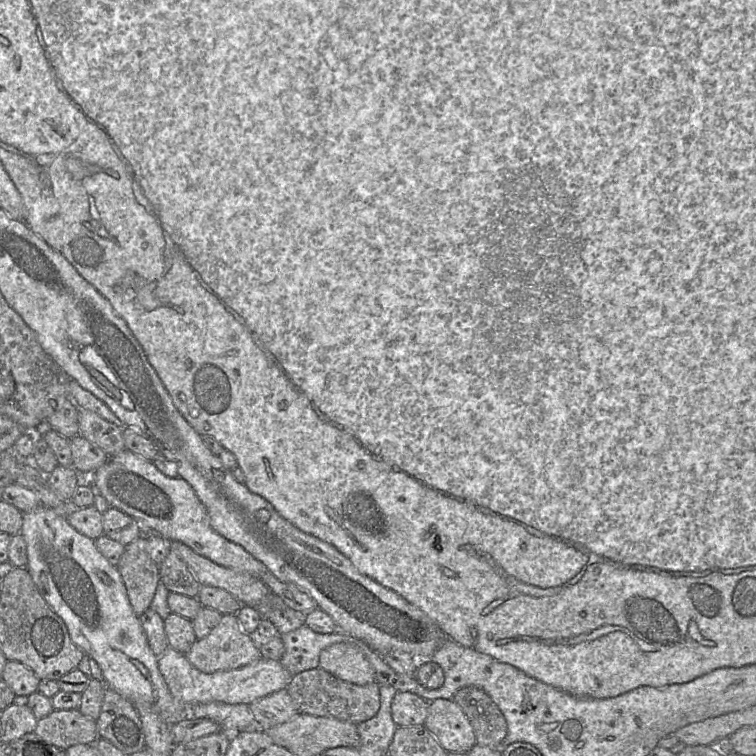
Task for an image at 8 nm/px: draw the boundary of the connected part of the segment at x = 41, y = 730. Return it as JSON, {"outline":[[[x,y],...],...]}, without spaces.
{"outline":[[[78,709],[53,710],[37,721],[33,732],[46,743],[63,750],[77,744],[92,745],[99,738],[96,720],[83,715]]]}

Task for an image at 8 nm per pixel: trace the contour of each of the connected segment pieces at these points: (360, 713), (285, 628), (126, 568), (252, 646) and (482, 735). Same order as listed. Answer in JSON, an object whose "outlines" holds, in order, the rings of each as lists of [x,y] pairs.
{"outlines":[[[[319,666],[292,676],[287,685],[294,705],[301,714],[334,717],[358,724],[372,718],[380,708],[380,687],[374,681],[367,685],[356,685],[343,681]]],[[[272,593],[269,595],[267,601],[264,604],[256,608],[259,609],[263,617],[268,618],[274,624],[279,632],[279,635],[296,630],[303,626],[305,623],[305,612],[296,611],[288,607],[280,597]]],[[[144,535],[125,546],[116,567],[133,612],[140,616],[149,608],[159,584],[159,565],[147,553]]],[[[236,614],[223,615],[219,624],[206,637],[197,639],[185,656],[195,668],[207,674],[238,669],[261,658],[258,645],[242,630]]],[[[468,686],[460,689],[453,699],[470,721],[476,744],[501,748],[507,734],[506,719],[491,697],[482,689]]]]}

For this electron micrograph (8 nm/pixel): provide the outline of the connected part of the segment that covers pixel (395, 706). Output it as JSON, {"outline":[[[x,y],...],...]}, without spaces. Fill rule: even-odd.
{"outline":[[[398,691],[391,705],[392,719],[398,727],[424,725],[428,704],[429,702],[415,693]]]}

